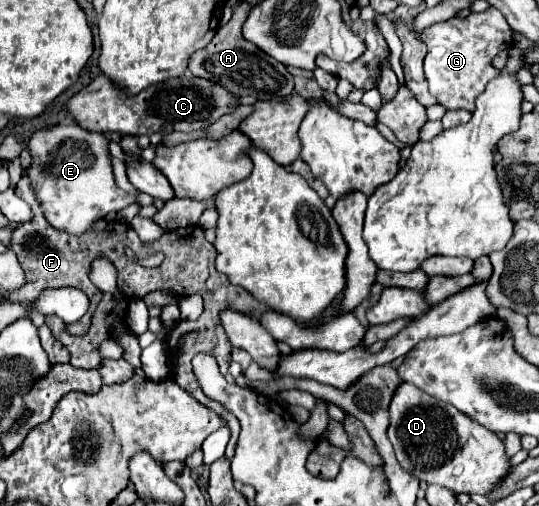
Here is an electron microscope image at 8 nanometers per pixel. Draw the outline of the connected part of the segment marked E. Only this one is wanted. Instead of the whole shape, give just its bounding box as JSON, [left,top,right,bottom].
[28,124,137,236]

